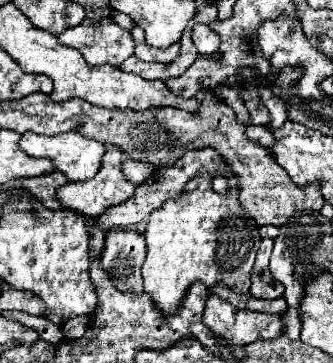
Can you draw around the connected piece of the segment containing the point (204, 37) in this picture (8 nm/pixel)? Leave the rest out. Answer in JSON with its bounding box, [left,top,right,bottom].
[192,24,218,54]

